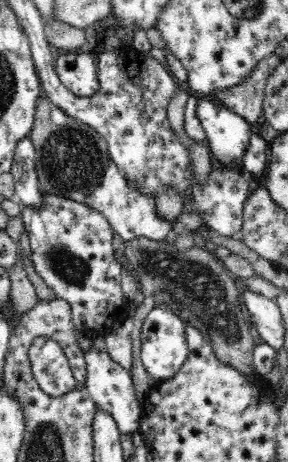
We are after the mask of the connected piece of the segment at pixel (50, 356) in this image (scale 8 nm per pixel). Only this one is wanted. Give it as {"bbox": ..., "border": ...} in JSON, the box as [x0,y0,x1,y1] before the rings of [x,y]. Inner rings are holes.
{"bbox":[28,337,75,396],"border":[[[35,337],[28,351],[32,372],[40,388],[50,396],[63,396],[75,388],[75,376],[57,341]]]}

